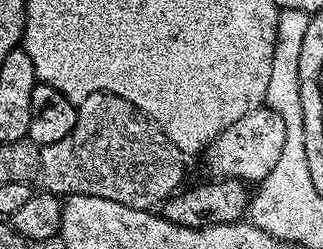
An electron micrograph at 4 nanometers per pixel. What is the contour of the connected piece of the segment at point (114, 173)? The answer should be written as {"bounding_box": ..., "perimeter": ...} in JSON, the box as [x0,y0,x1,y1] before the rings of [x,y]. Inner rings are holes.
{"bounding_box":[40,92,186,210],"perimeter":[[[107,92],[88,94],[88,98],[84,98],[84,102],[77,105],[77,109],[78,117],[76,118],[76,126],[72,126],[72,134],[68,134],[68,138],[60,138],[60,142],[41,145],[40,162],[42,163],[42,171],[40,176],[43,181],[46,179],[46,184],[44,184],[45,191],[53,192],[59,198],[75,196],[75,194],[88,194],[96,198],[108,198],[112,202],[120,202],[120,206],[132,206],[133,208],[145,208],[147,210],[161,205],[169,196],[179,191],[184,182],[182,181],[182,171],[186,168],[185,162],[182,161],[185,160],[184,154],[162,133],[157,124],[143,116],[137,108],[132,107],[124,98],[120,98],[116,94],[108,94]]]}

